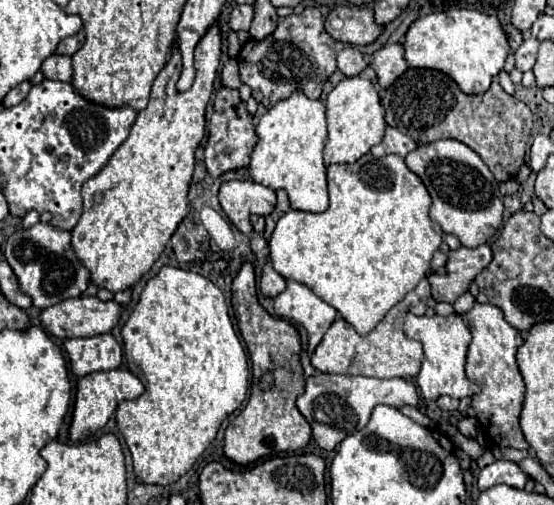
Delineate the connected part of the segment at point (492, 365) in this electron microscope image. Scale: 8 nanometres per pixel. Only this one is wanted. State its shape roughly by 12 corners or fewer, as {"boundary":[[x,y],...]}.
{"boundary":[[474,303],[466,377],[482,433],[528,449],[518,425],[520,333],[494,305]]}

